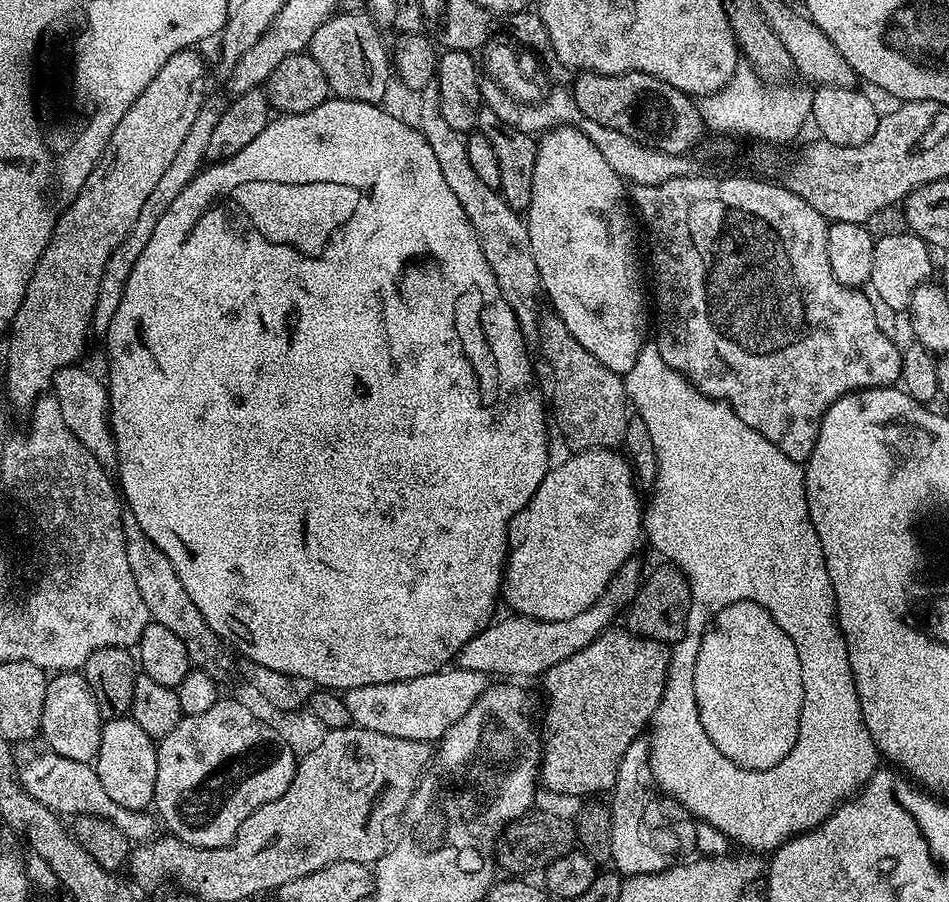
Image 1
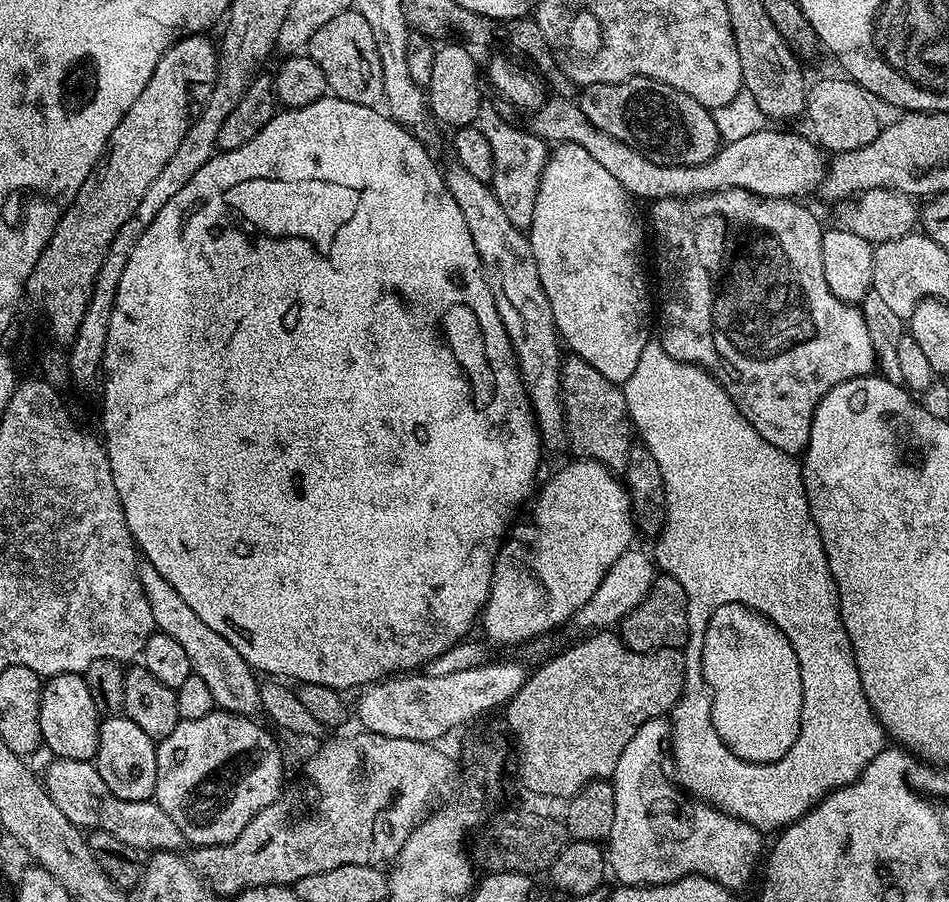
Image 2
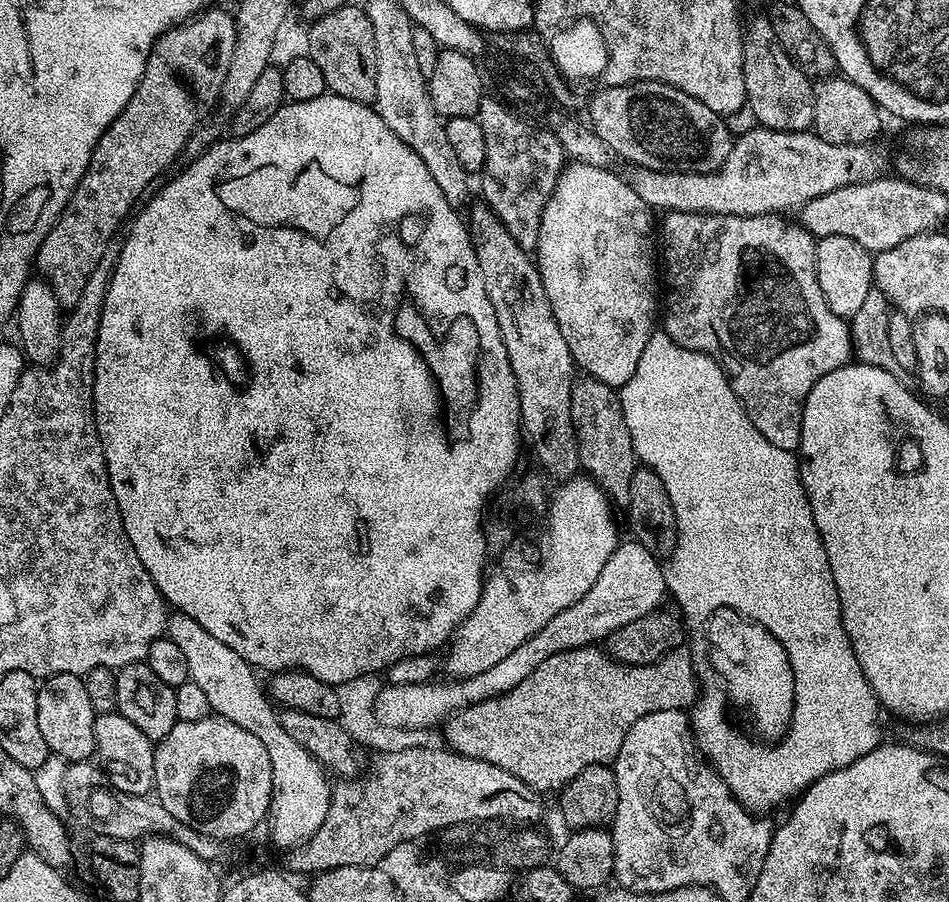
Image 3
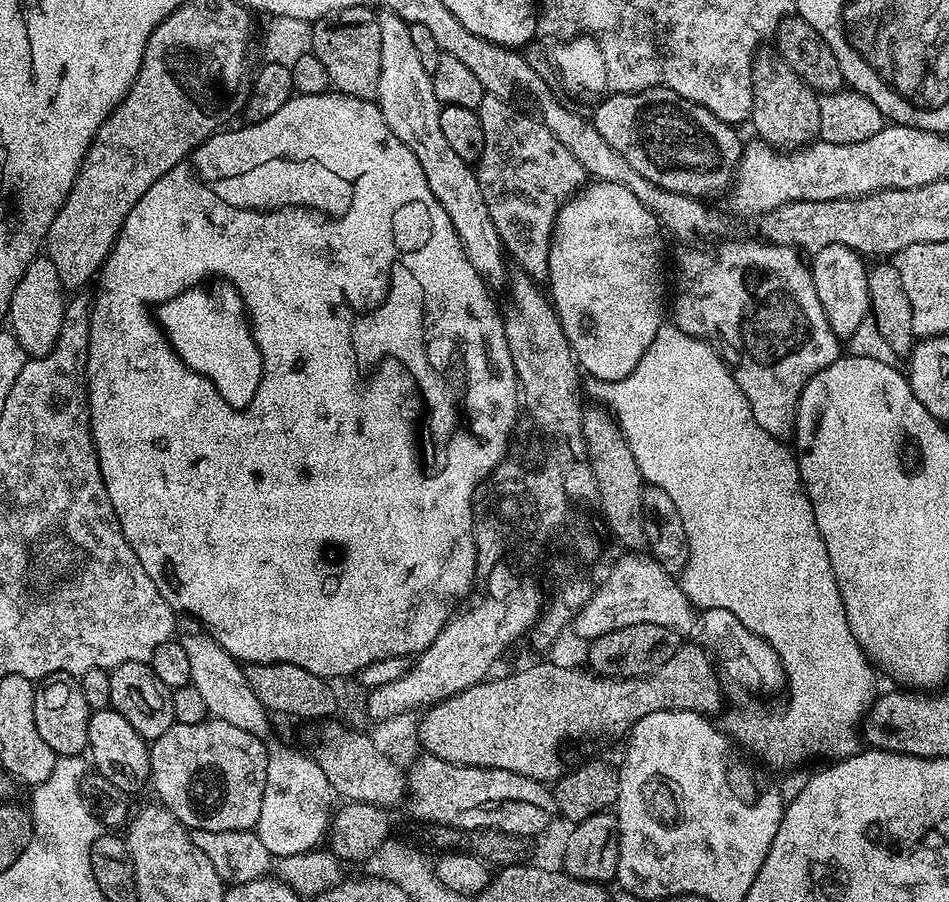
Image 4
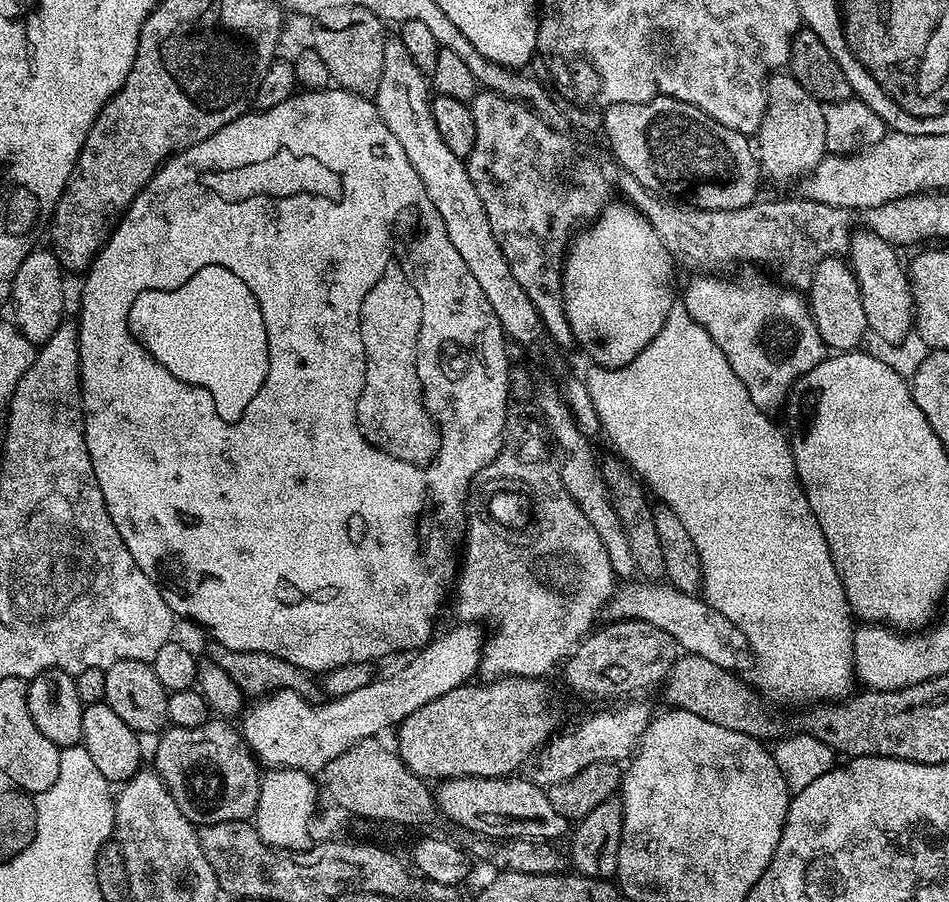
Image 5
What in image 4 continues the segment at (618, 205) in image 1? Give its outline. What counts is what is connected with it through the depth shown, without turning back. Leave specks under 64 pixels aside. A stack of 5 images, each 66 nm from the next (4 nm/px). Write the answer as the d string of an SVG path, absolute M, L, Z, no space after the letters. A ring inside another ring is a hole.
M596 180L585 183L584 187L560 207L556 215L556 224L552 227L552 249L548 255L548 279L547 287L550 289L552 307L556 309L562 330L572 347L572 353L576 356L576 362L581 369L593 380L621 380L626 378L638 366L642 354L646 354L646 346L654 342L654 334L658 334L660 325L666 320L666 296L664 300L664 240L660 223L656 221L650 209L642 206L630 190L618 182Z

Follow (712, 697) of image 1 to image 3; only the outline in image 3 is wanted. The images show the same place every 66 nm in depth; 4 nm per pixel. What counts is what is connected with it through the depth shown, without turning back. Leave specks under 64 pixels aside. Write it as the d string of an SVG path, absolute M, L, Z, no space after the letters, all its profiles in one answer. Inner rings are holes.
M721 608L720 622L706 628L709 660L720 677L729 701L746 708L755 728L768 740L776 740L787 732L792 722L794 674L789 655L777 638L762 625L749 620L739 609Z

